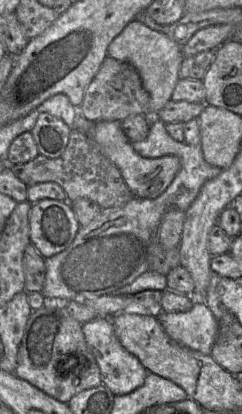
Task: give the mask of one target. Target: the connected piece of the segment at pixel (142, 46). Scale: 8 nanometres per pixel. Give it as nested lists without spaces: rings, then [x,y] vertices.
[[[134,19],[112,40],[107,54],[118,61],[130,63],[137,70],[149,95],[150,110],[155,114],[171,100],[172,92],[180,78],[180,65],[184,57],[181,47],[167,35]]]

